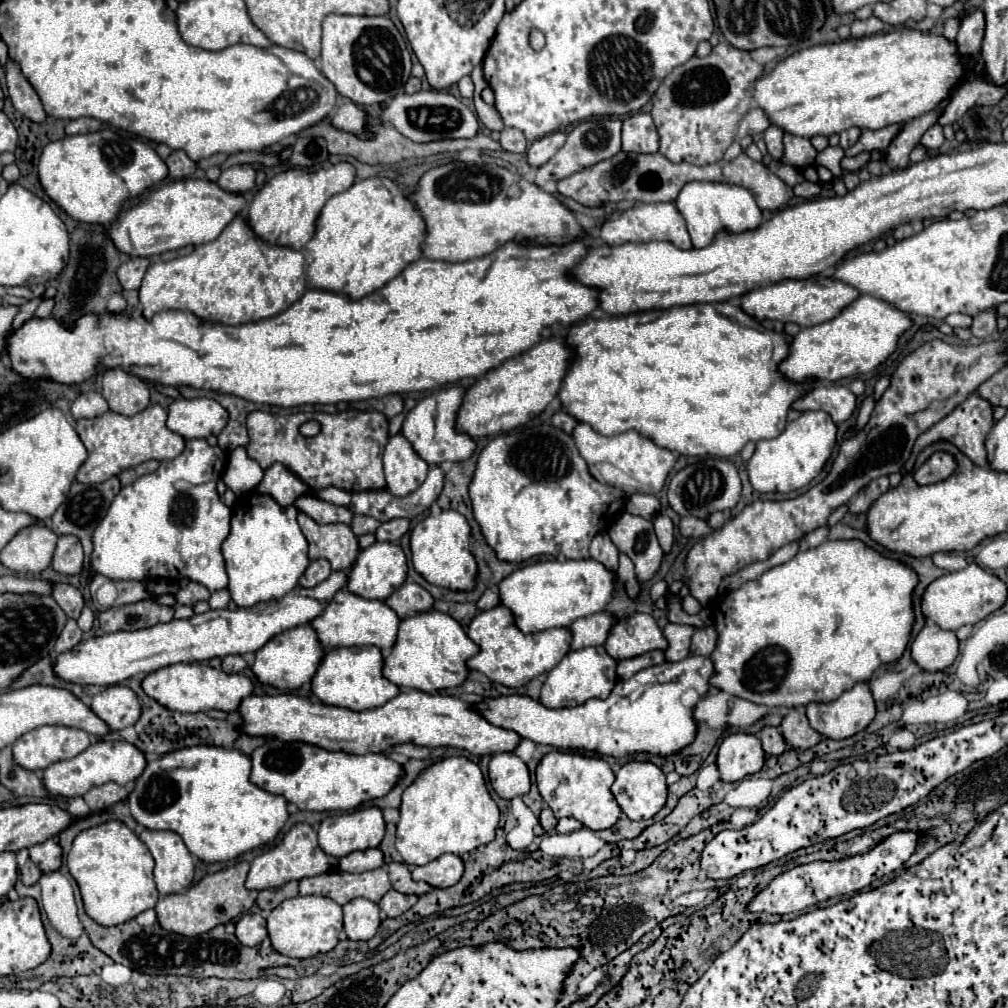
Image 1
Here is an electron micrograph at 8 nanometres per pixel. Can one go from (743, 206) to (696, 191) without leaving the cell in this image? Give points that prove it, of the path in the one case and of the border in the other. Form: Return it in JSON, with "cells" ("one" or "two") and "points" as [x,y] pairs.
{"cells":"one","points":[[721,191]]}

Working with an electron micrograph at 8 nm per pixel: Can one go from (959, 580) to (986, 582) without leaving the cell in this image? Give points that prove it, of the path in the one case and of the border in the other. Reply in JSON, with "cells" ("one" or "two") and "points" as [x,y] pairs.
{"cells":"one","points":[[972,579]]}

